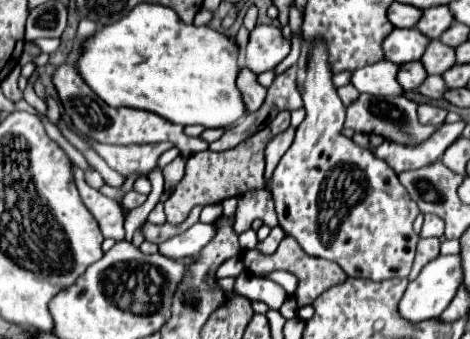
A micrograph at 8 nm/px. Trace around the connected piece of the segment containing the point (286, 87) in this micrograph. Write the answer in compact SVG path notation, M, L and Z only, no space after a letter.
M292 66L286 72L278 74L276 80L272 82L272 86L268 88L268 96L266 96L264 104L256 112L246 114L246 118L242 118L242 122L236 122L234 126L230 126L230 130L226 130L220 140L210 144L210 150L214 150L214 152L230 150L230 148L238 146L240 142L244 142L246 138L250 138L252 134L256 134L258 130L262 130L268 122L274 120L274 116L278 112L282 112L282 110L292 112L292 110L302 108L302 96L298 90L296 72L298 72L298 68Z

